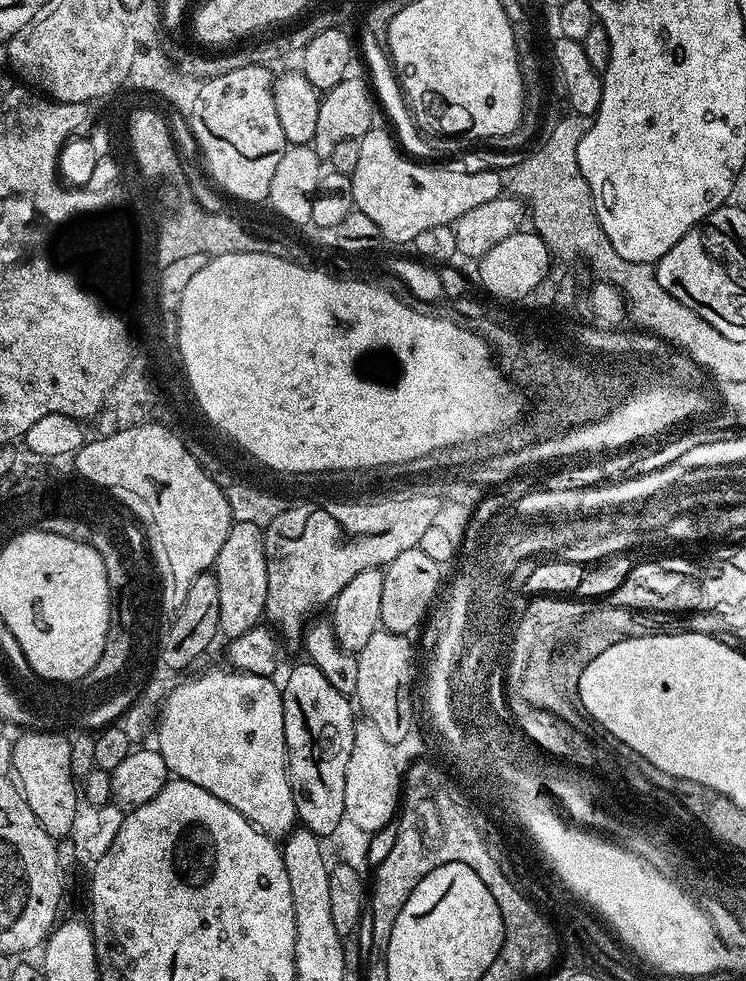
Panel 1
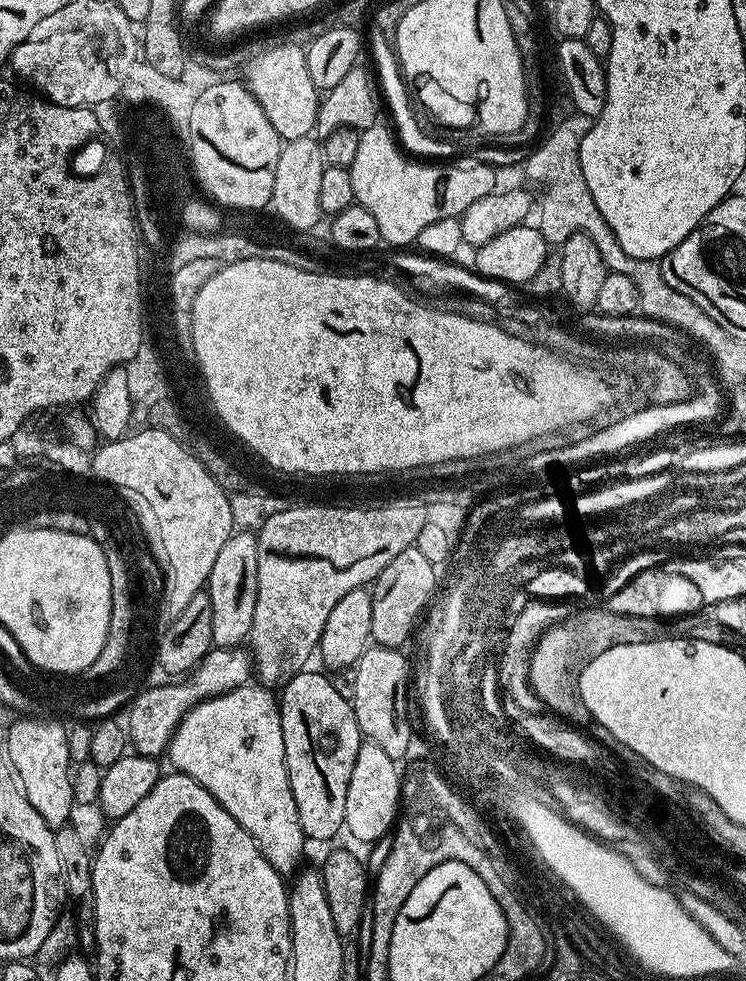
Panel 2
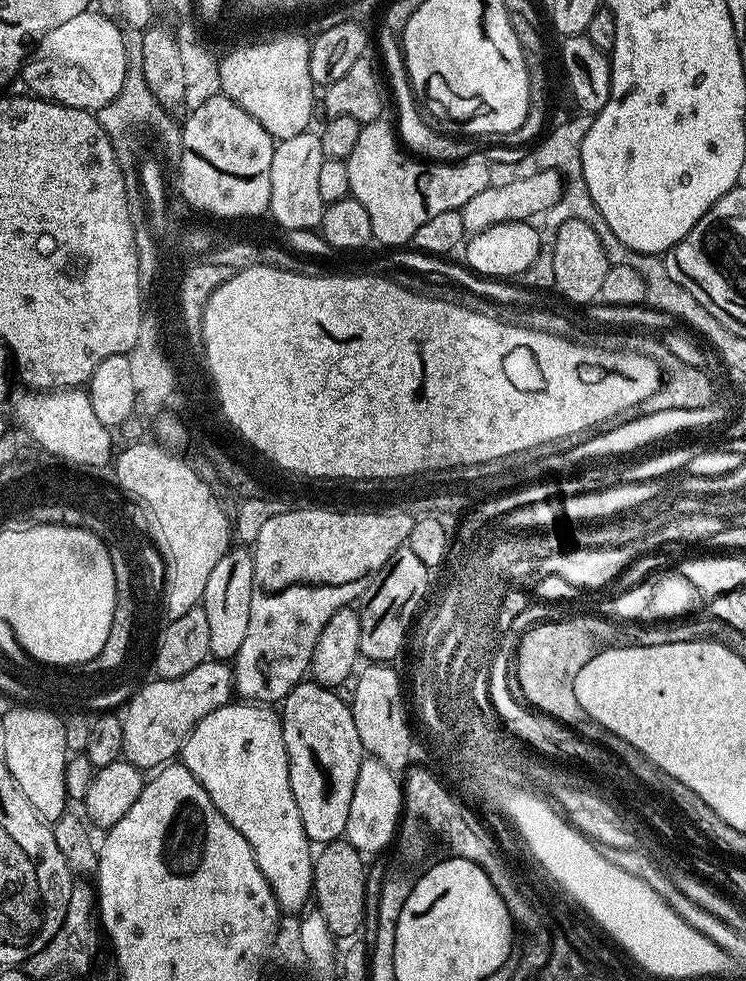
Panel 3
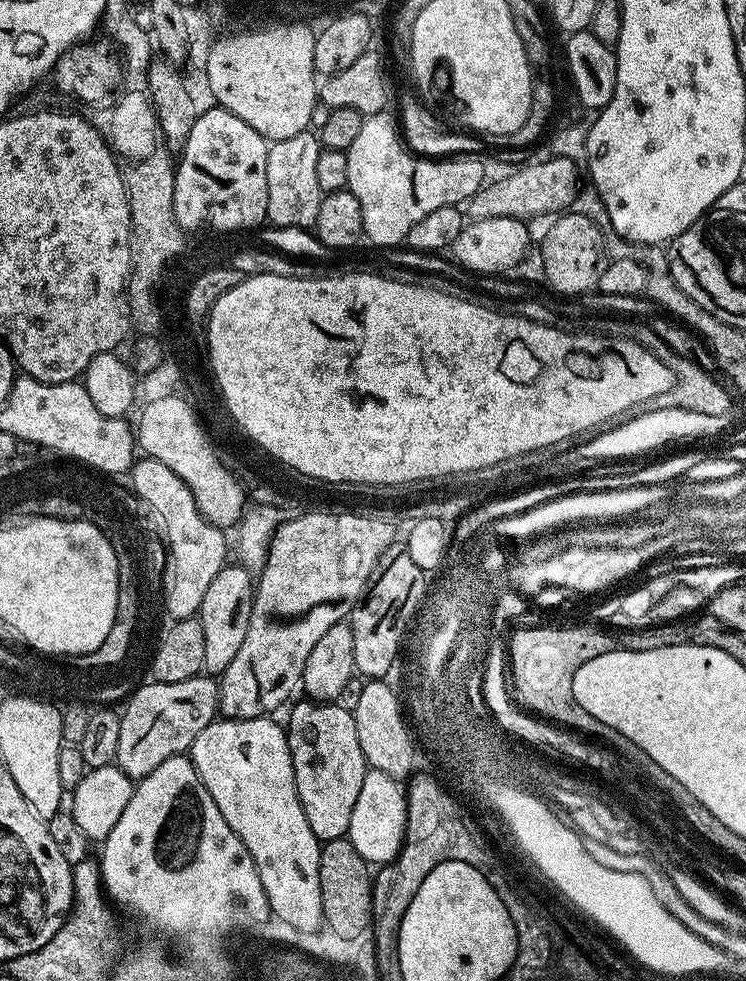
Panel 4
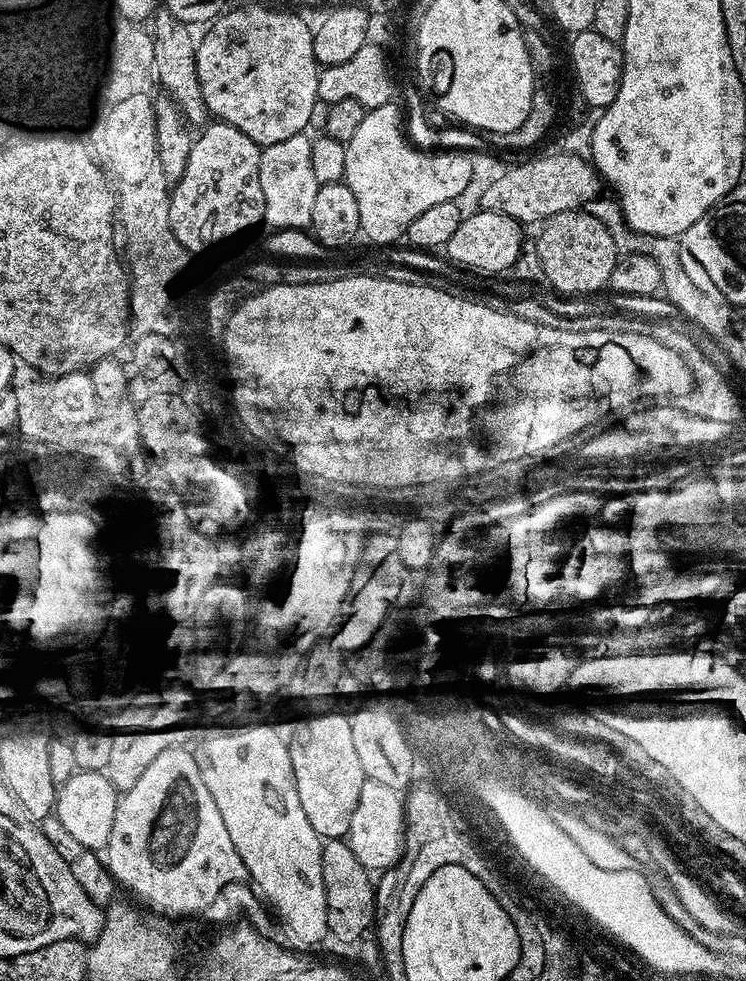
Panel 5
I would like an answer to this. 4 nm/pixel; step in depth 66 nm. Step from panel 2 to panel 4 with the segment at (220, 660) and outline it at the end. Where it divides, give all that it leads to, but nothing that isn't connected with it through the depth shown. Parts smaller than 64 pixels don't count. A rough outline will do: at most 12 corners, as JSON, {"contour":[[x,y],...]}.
{"contour":[[211,675],[144,682],[120,712],[134,782],[217,719]]}

